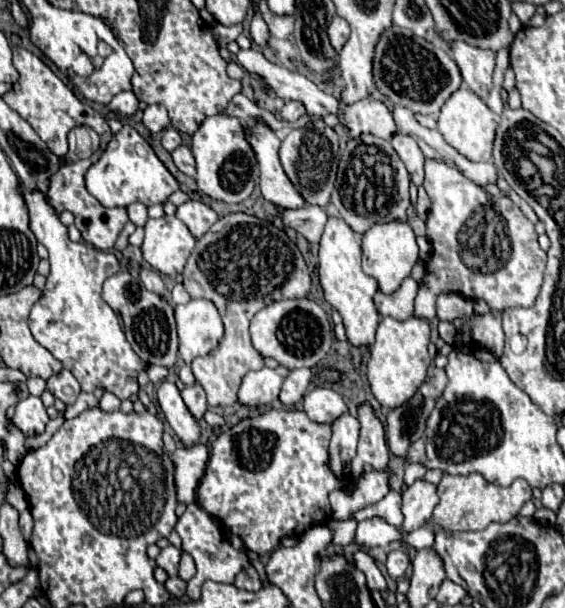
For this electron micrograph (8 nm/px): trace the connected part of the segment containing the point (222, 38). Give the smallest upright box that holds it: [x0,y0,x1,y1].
[212,23,243,47]

